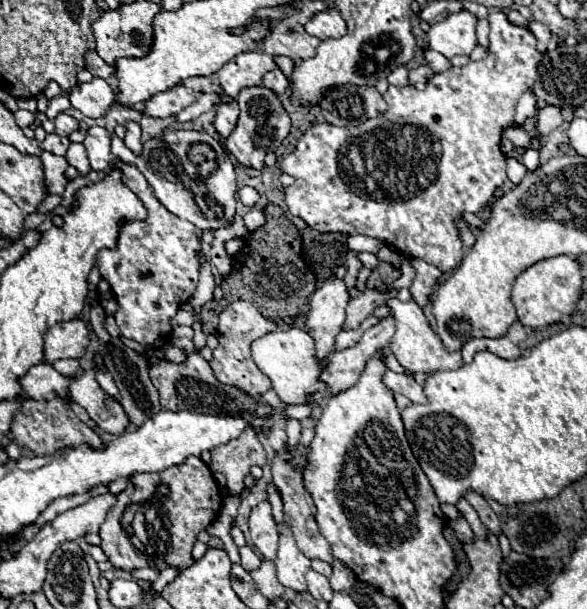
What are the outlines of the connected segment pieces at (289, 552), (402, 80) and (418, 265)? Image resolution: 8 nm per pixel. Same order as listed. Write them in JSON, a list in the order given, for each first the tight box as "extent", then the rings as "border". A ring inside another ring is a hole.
[{"extent":[274,524,310,592],"border":[[[280,524],[278,530],[280,548],[274,560],[278,568],[278,580],[294,592],[306,592],[306,572],[310,570],[310,560],[298,550],[288,526]]]},{"extent":[388,66,408,86],"border":[[[398,66],[388,74],[388,82],[394,86],[406,86],[408,84],[408,70],[406,66]]]},{"extent":[410,258,442,308],"border":[[[414,258],[412,264],[416,268],[416,278],[414,278],[412,286],[410,286],[410,292],[412,292],[414,302],[424,308],[428,304],[428,300],[430,300],[430,294],[434,292],[436,282],[442,278],[442,272],[436,266],[432,266],[432,264],[428,264],[428,262],[420,260],[420,258]]]}]

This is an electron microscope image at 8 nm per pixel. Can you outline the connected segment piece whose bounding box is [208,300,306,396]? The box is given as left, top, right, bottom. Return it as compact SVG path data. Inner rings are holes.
M236 300L232 304L228 304L222 314L220 314L220 326L218 326L218 348L214 350L212 354L212 360L208 362L214 376L222 382L222 384L230 384L250 396L256 396L256 394L262 394L270 388L270 380L266 380L266 376L258 370L258 366L254 364L252 356L250 356L250 344L258 338L258 336L264 336L266 332L274 332L274 330L282 330L282 328L288 328L288 326L298 326L302 328L302 324L306 322L306 318L298 318L298 320L292 320L292 322L272 322L268 318L264 318L258 308L254 308L254 304L250 302L244 302L244 300Z

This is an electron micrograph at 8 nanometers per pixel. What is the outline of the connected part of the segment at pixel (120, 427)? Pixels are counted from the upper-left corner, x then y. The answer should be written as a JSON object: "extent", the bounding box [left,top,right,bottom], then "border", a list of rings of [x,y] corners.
{"extent":[70,368,130,436],"border":[[[92,368],[86,370],[80,378],[74,378],[70,384],[70,398],[88,412],[88,416],[102,432],[120,436],[124,434],[130,420],[122,404],[100,388],[100,384],[96,382],[96,372],[98,368]]]}

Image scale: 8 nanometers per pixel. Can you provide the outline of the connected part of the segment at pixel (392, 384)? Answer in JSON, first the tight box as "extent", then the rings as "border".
{"extent":[382,370,426,404],"border":[[[386,370],[386,374],[382,376],[382,382],[392,390],[392,392],[400,392],[406,398],[410,398],[416,404],[426,404],[426,396],[422,392],[422,386],[416,384],[410,376],[406,374],[396,374],[392,370]]]}

